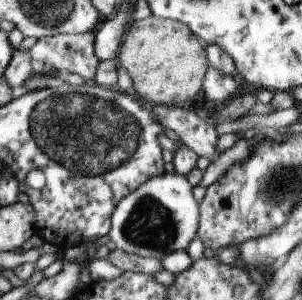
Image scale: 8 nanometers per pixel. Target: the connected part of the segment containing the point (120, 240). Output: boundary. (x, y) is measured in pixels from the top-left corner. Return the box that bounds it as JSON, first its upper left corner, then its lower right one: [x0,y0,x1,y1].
[109,171,200,261]

